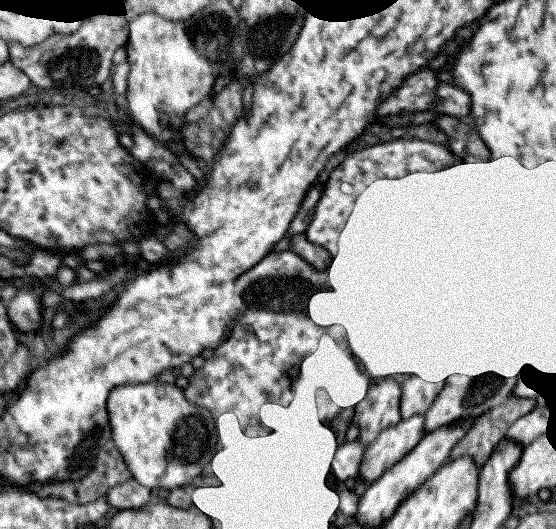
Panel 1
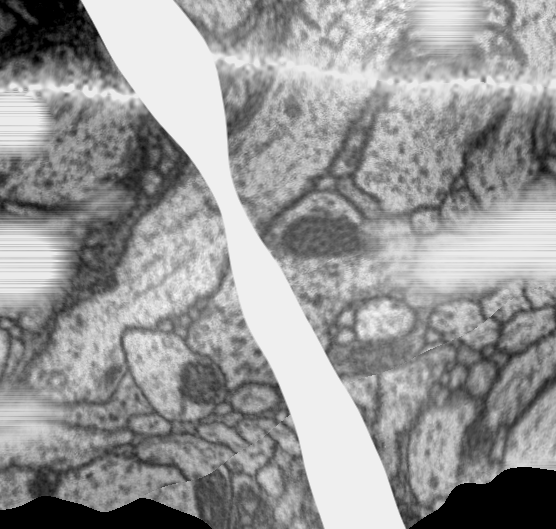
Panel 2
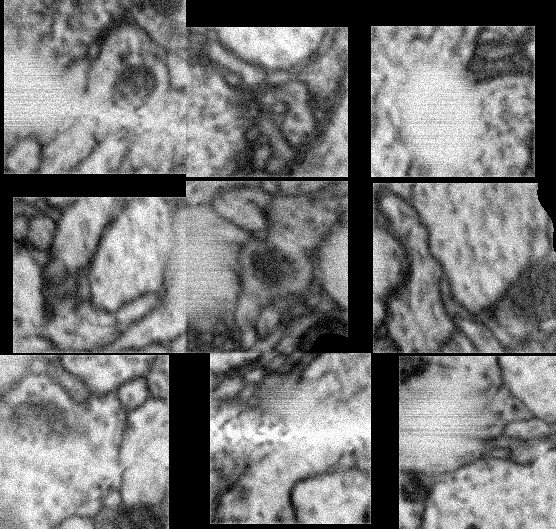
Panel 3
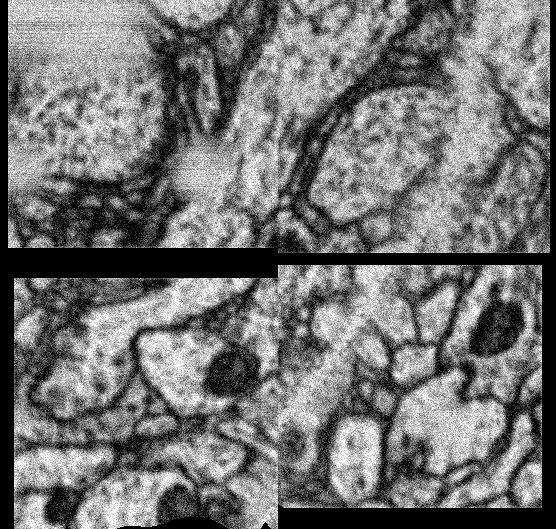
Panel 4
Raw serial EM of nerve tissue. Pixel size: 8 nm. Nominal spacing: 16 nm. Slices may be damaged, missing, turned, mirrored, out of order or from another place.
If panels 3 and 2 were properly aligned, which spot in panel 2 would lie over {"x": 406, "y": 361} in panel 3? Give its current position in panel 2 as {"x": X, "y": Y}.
{"x": 37, "y": 342}

